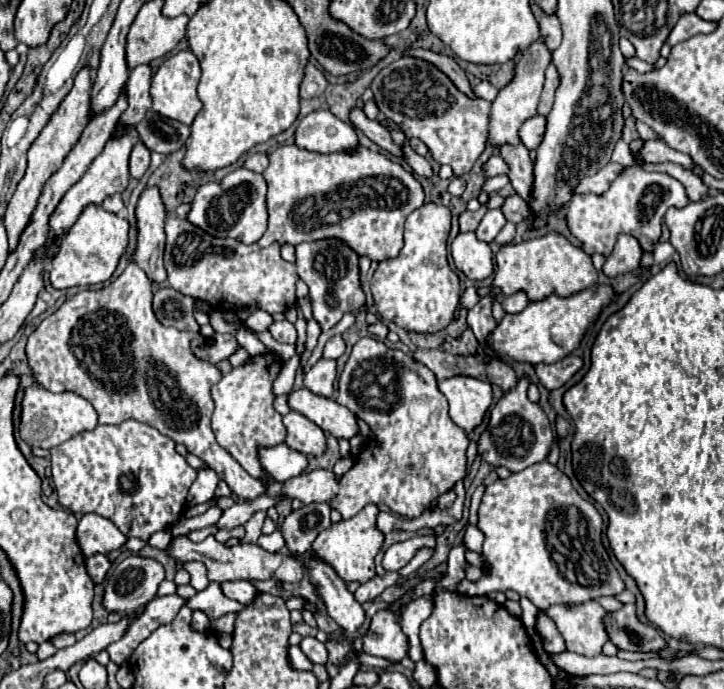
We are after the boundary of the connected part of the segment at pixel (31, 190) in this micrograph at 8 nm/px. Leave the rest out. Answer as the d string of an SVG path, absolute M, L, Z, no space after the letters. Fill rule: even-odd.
M83 67L77 73L77 77L75 77L75 85L73 85L71 93L63 99L63 103L59 105L59 109L53 113L53 117L49 119L49 123L43 127L41 135L35 139L35 143L29 149L29 155L27 155L27 171L25 171L23 179L19 181L15 193L11 197L11 201L7 205L5 217L3 217L3 223L5 223L7 233L9 233L9 253L13 253L17 249L21 231L25 231L25 227L29 225L29 219L31 219L31 215L35 211L35 205L39 201L39 195L43 191L45 181L61 167L65 155L69 155L69 151L73 149L73 143L77 143L77 139L81 137L81 131L85 129L85 125L89 121L91 87L93 87L91 69L89 67Z

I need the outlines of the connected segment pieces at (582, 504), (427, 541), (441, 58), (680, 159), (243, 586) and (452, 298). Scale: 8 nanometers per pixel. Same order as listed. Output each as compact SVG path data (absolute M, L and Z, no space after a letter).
M549 461L535 463L519 473L513 473L509 479L499 479L497 483L489 485L481 499L477 515L477 529L485 535L483 545L495 545L495 569L489 577L483 577L479 581L459 581L459 593L487 595L513 589L521 597L527 597L535 607L545 611L555 603L585 603L601 595L617 595L625 589L625 583L621 581L601 543L601 515L589 501L583 501L579 497L567 475L563 475Z
M417 535L413 539L391 545L383 557L385 571L399 571L401 567L405 567L415 557L417 551L421 551L425 547L427 549L435 547L435 535Z
M405 49L403 55L411 55L411 57L417 57L417 59L423 59L423 61L427 61L427 63L435 65L439 71L443 71L443 73L455 83L455 87L457 87L459 91L463 91L463 93L469 95L469 97L475 97L475 95L473 95L473 89L469 87L469 81L467 81L467 77L465 77L463 69L455 63L455 59L451 59L451 57L447 57L447 55L441 55L441 53L433 53L433 51L429 51L429 49Z
M661 139L645 141L645 147L643 147L643 151L641 151L641 157L643 157L647 163L665 163L665 161L677 163L677 165L689 169L689 171L693 171L693 167L695 167L695 163L693 163L693 159L689 159L689 155L679 153L679 151L667 147Z
M225 581L225 583L221 583L221 589L229 599L233 599L241 605L253 603L253 599L257 599L257 595L261 593L251 581Z
M425 203L405 221L403 247L395 259L385 259L373 273L371 293L383 319L417 333L437 333L453 321L459 305L459 277L447 263L447 237L451 231L451 211L445 205Z

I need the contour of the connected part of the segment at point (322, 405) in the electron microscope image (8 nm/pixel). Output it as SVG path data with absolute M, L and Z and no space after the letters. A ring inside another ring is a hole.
M309 389L291 391L289 407L299 411L337 439L351 439L359 433L357 419L347 407L339 405L335 399L313 395Z

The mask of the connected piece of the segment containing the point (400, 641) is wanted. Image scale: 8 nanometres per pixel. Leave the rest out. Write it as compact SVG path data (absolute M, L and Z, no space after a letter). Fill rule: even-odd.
M387 609L379 611L371 619L371 627L363 637L363 651L391 663L399 663L407 655L407 647L407 637L397 625L397 615L389 613Z

